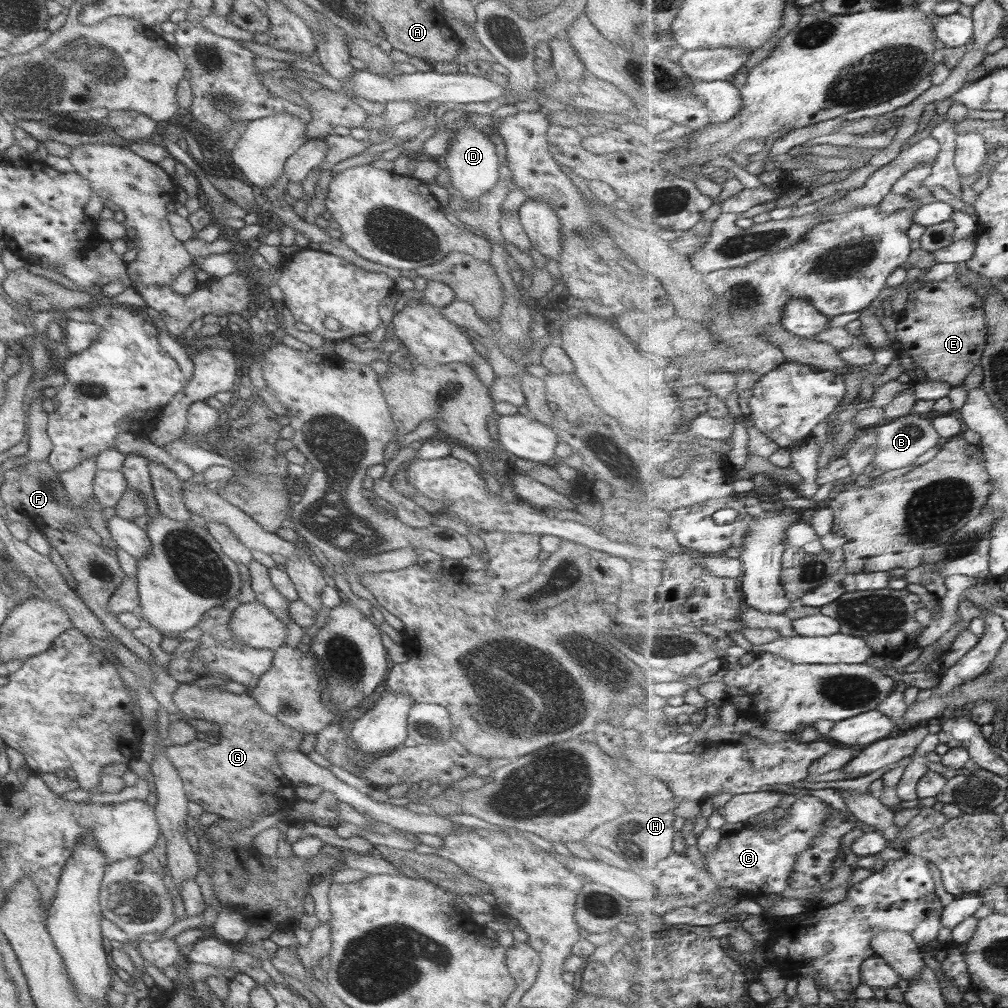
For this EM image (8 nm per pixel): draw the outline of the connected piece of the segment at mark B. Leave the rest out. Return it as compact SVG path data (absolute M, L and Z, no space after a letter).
M914 412L910 415L903 416L877 426L877 435L879 435L879 450L875 454L872 464L875 468L881 470L893 470L894 467L906 466L913 464L919 456L923 456L927 450L944 443L938 430L934 427L932 419L923 418Z

